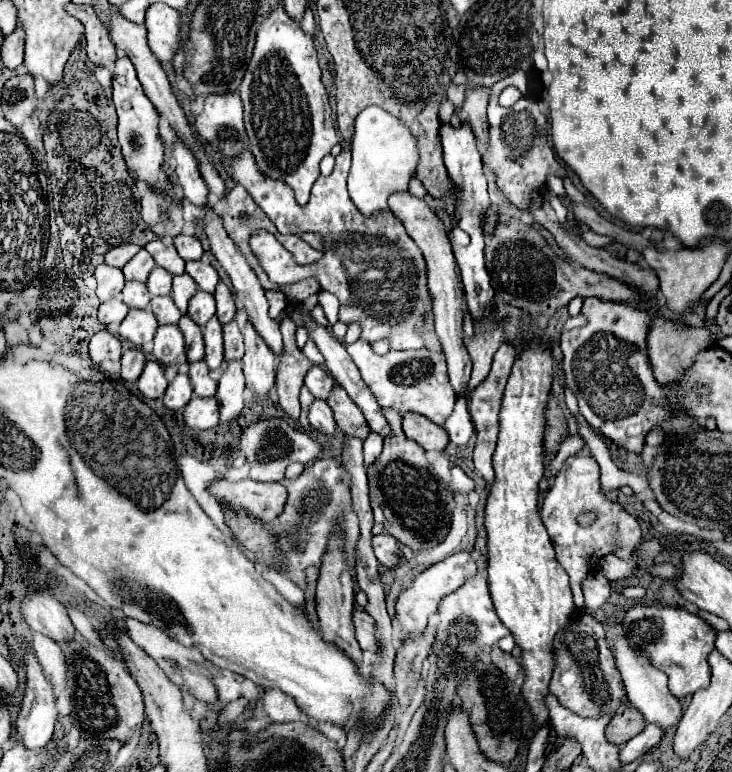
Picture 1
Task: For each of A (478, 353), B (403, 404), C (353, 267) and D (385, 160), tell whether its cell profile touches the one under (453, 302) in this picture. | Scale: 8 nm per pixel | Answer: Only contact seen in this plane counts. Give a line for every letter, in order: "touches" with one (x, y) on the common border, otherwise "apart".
A: touches (472, 364)
B: touches (448, 374)
C: touches (421, 253)
D: touches (389, 196)

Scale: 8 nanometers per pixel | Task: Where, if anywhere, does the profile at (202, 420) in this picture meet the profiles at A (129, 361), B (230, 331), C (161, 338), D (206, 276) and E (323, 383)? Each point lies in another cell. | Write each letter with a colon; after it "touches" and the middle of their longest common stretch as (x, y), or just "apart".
A: apart
B: apart
C: apart
D: apart
E: apart

